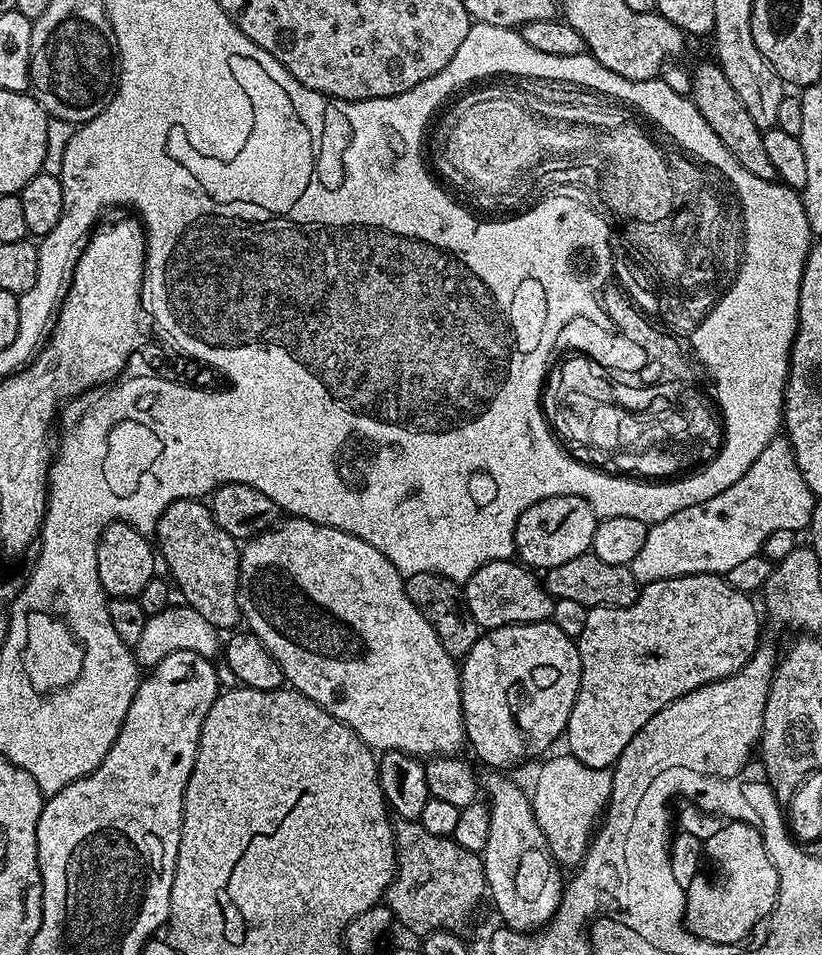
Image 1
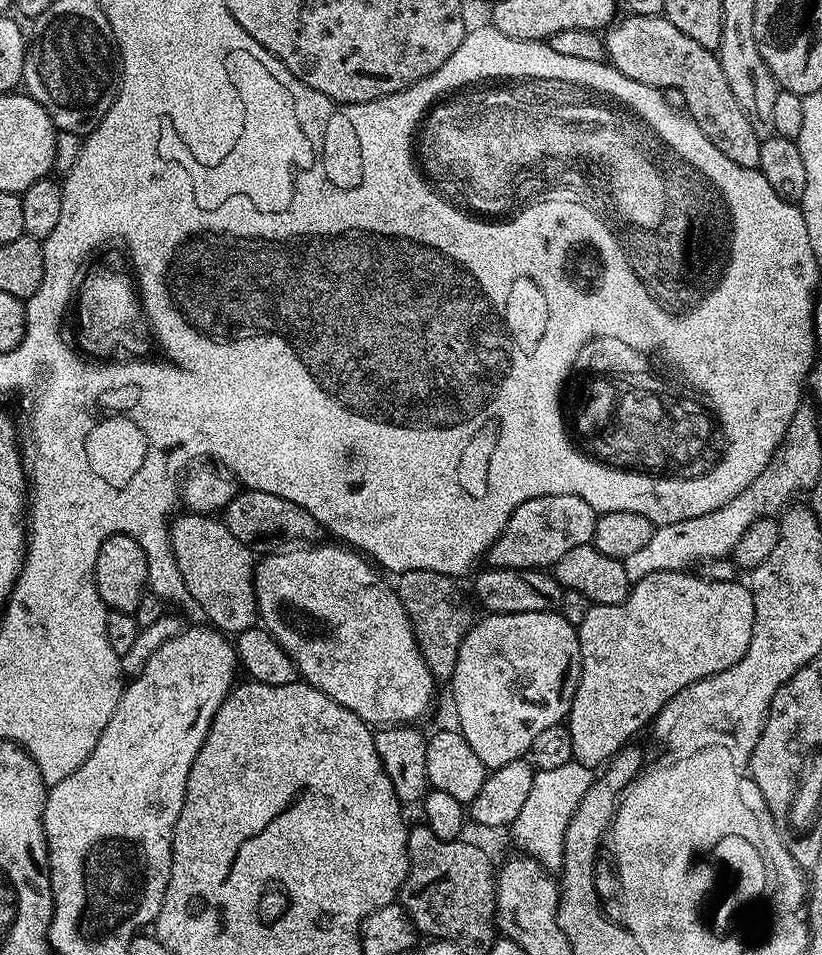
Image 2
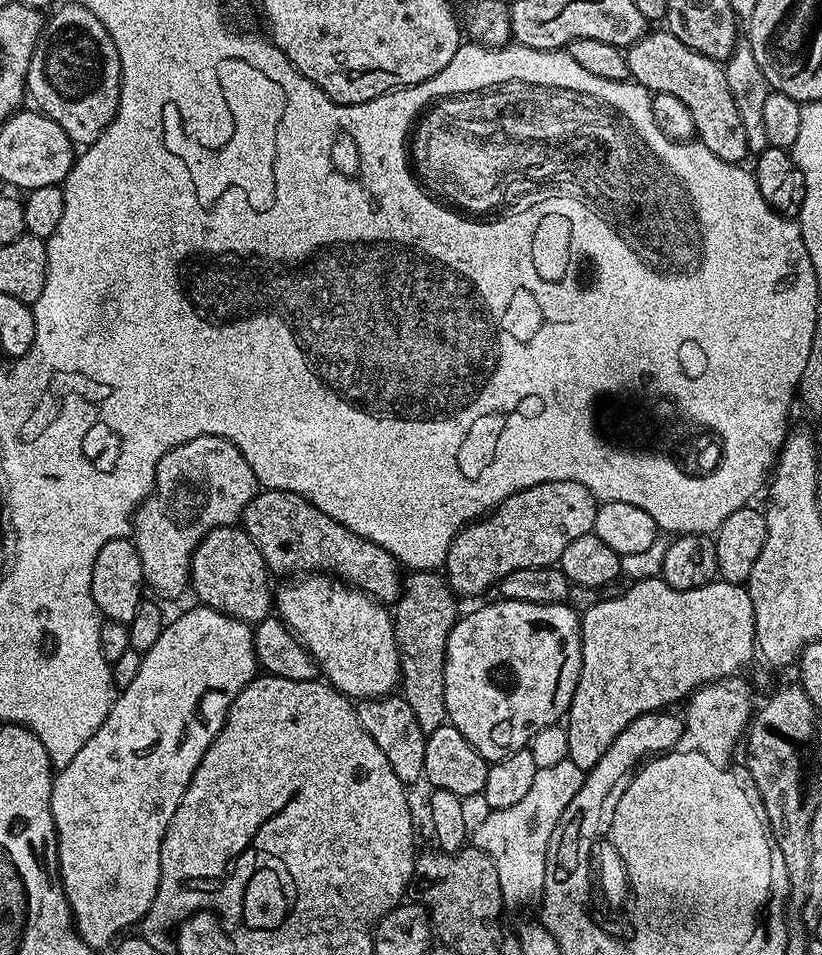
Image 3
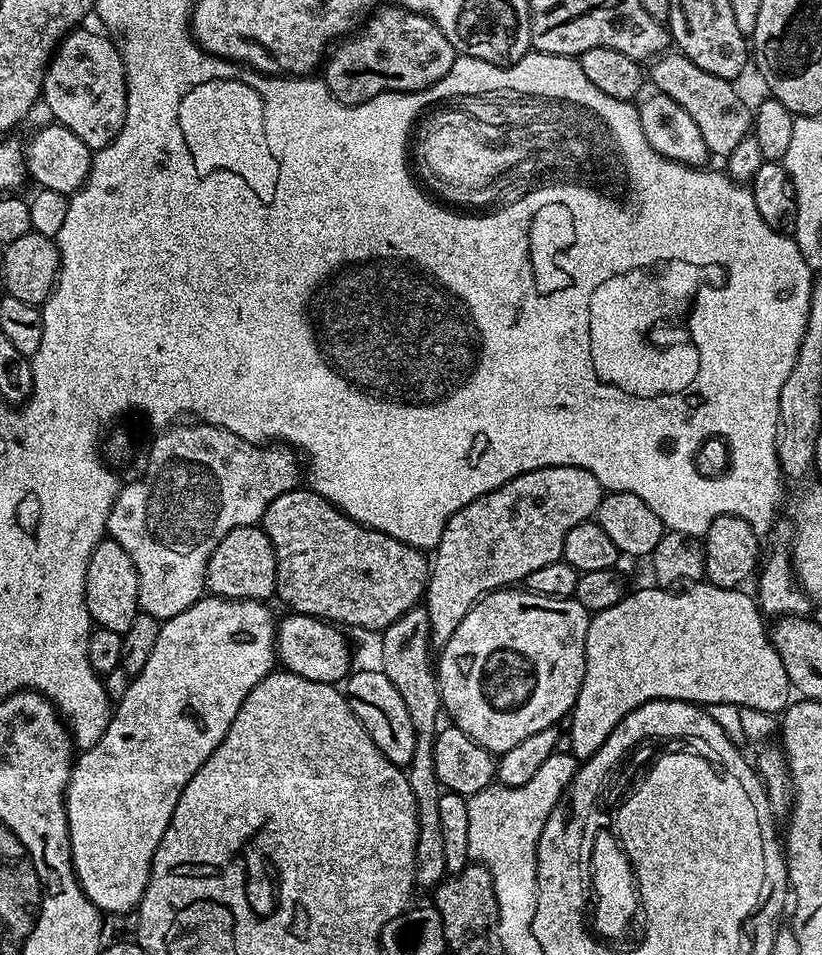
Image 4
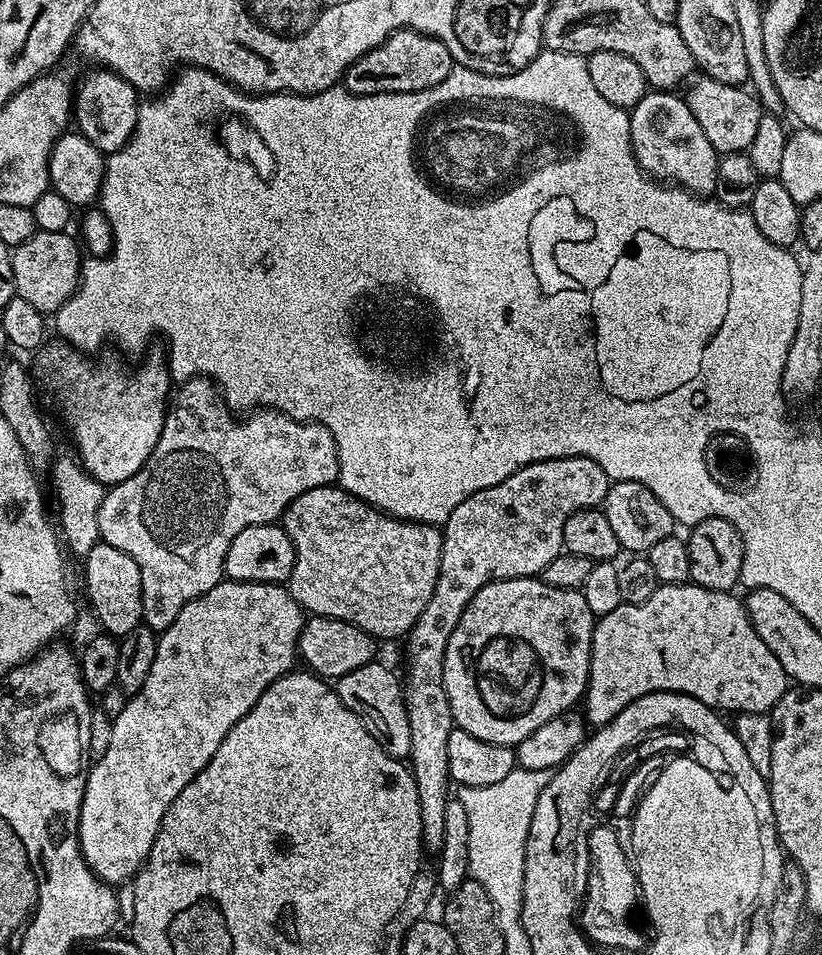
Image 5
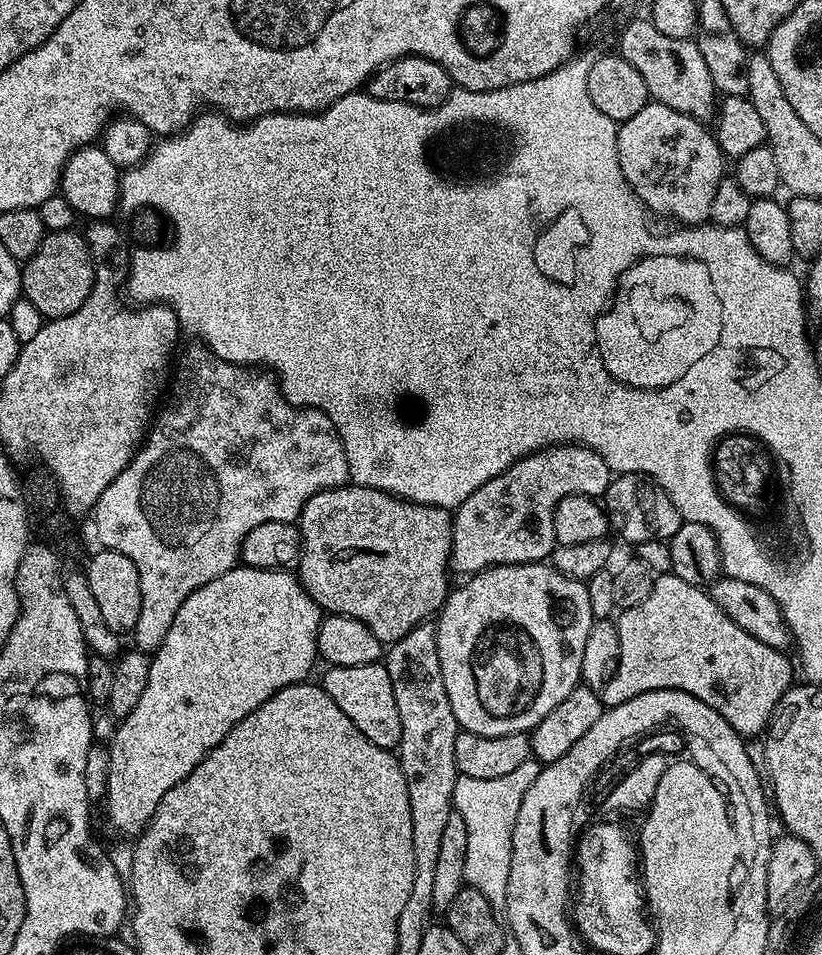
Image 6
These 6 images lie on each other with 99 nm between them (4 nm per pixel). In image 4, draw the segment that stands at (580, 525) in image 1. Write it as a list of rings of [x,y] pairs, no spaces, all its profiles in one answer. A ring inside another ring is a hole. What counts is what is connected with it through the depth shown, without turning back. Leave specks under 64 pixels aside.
[[[550,466],[518,474],[518,478],[506,482],[490,494],[479,496],[454,513],[446,522],[446,530],[442,530],[442,538],[431,557],[428,591],[424,593],[422,601],[423,607],[428,609],[433,649],[442,649],[446,642],[450,642],[462,618],[466,618],[481,596],[496,592],[499,588],[519,585],[527,581],[534,570],[561,559],[566,534],[574,530],[574,526],[595,517],[600,499],[605,494],[605,489],[601,488],[598,478],[594,478],[590,470],[582,470],[578,466]]]

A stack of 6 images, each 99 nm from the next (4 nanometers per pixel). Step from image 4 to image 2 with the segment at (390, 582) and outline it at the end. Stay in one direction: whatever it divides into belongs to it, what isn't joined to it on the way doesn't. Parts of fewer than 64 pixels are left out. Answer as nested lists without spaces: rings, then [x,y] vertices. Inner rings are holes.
[[[262,490],[237,491],[236,497],[223,509],[222,519],[228,525],[230,534],[238,538],[238,542],[249,546],[265,544],[268,550],[277,546],[296,546],[301,542],[312,542],[322,532],[318,521],[309,512],[302,510],[302,506],[294,506],[294,502],[286,502],[286,498],[278,494],[266,494]]]

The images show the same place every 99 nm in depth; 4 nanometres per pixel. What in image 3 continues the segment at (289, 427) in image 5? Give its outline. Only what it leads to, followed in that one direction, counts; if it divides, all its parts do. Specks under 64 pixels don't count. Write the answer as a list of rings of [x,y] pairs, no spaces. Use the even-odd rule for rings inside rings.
[[[199,436],[190,438],[190,442],[182,442],[182,446],[174,446],[158,462],[156,485],[152,492],[136,510],[132,521],[130,539],[138,550],[138,558],[142,558],[144,582],[149,589],[160,596],[180,596],[190,588],[192,574],[192,555],[194,550],[215,528],[227,528],[235,525],[244,515],[248,503],[258,491],[256,475],[246,462],[244,455],[228,440],[221,436]]]

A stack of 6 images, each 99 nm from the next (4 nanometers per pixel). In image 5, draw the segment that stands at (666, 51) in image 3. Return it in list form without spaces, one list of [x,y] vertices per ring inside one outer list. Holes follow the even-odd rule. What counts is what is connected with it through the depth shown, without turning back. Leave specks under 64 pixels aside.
[[[703,74],[697,75],[691,84],[692,89],[686,93],[686,101],[698,126],[702,126],[702,134],[706,134],[710,146],[714,146],[717,154],[747,153],[748,147],[754,142],[762,115],[760,102],[755,95],[747,87],[718,82]]]

